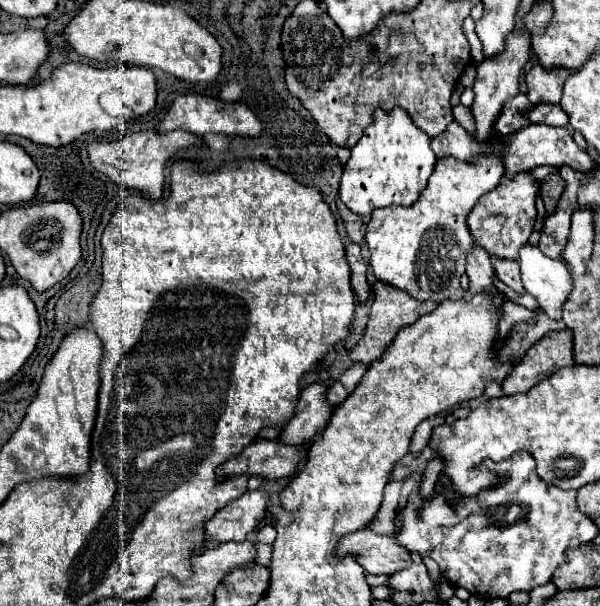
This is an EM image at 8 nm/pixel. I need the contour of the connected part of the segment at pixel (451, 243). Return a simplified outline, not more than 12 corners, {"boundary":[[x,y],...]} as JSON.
{"boundary":[[503,156],[437,160],[413,206],[373,210],[375,278],[463,298],[467,214]]}

